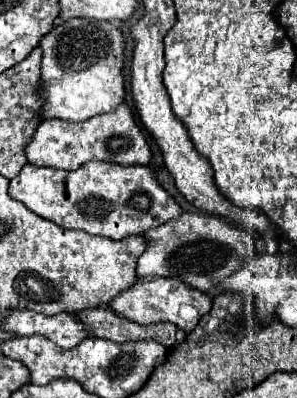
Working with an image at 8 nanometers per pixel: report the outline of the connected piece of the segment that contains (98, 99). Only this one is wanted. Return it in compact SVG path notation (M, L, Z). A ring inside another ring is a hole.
M71 18L43 36L41 48L41 80L45 88L43 118L85 122L91 116L115 110L125 100L125 40L115 24L89 18Z

